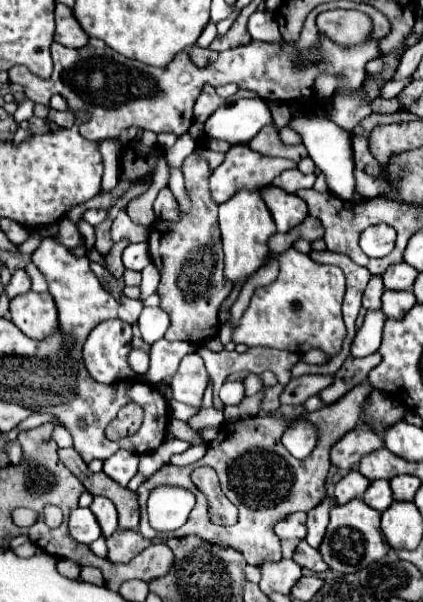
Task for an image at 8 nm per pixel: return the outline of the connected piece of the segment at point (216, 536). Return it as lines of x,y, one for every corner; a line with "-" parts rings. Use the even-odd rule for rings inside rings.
355,386
351,392
347,392
343,398
339,398
335,404
313,412
309,418
313,418
313,422
323,426
321,438
317,448
313,450
311,458
295,460
289,452
281,452
281,434
287,426
287,422
275,414
271,416
253,416
249,420
237,420
231,424
221,424
219,434
213,442
209,442
205,456
189,466
173,466
173,464
165,464
161,466
151,478
147,478
139,488
137,488
137,496
139,496
139,510
141,510
141,522
139,522
139,534
147,540
157,540
161,534
157,530
153,530
147,522
147,514
145,514
145,502
149,496
149,490
161,486
161,484
177,484
183,486
187,490
195,492
197,504
193,508
193,512
189,514
189,520
173,532
167,532
167,538
171,536
199,536
201,540
209,542
209,544
217,544
223,548
233,548
239,550
247,564
261,564
265,562
265,558
269,560
279,560
281,558
281,544
277,534
273,532
273,526
293,514
293,512
307,512
313,506
317,506
317,502
321,502
325,498
325,478
331,466
331,458
329,452
333,448
335,442
339,442
349,430
355,428
365,398
371,392
371,386
-
277,456
281,456
283,460
277,460
-
197,466
213,466
219,474
221,480
221,490
227,494
227,498
239,508
239,522
235,526
215,526
209,520
209,512
207,507
206,496
197,489
191,482
189,474
193,472
193,468

